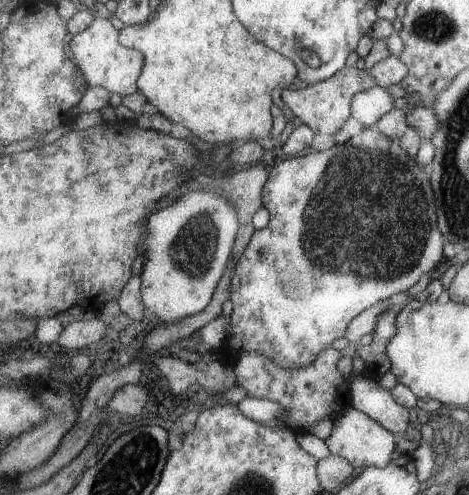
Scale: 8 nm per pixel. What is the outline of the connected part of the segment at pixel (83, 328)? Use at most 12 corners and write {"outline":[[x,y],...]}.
{"outline":[[97,315],[90,321],[65,324],[58,344],[85,348],[105,336],[107,324]]}

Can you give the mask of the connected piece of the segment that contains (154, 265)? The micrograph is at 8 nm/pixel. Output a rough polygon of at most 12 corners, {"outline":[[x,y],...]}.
{"outline":[[191,190],[147,220],[140,299],[157,323],[208,306],[239,228]]}

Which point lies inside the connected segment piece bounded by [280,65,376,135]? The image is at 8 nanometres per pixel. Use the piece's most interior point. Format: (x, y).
(323, 106)

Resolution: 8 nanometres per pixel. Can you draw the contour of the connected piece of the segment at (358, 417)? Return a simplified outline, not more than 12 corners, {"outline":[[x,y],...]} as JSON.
{"outline":[[354,408],[323,442],[353,468],[384,467],[393,436]]}

